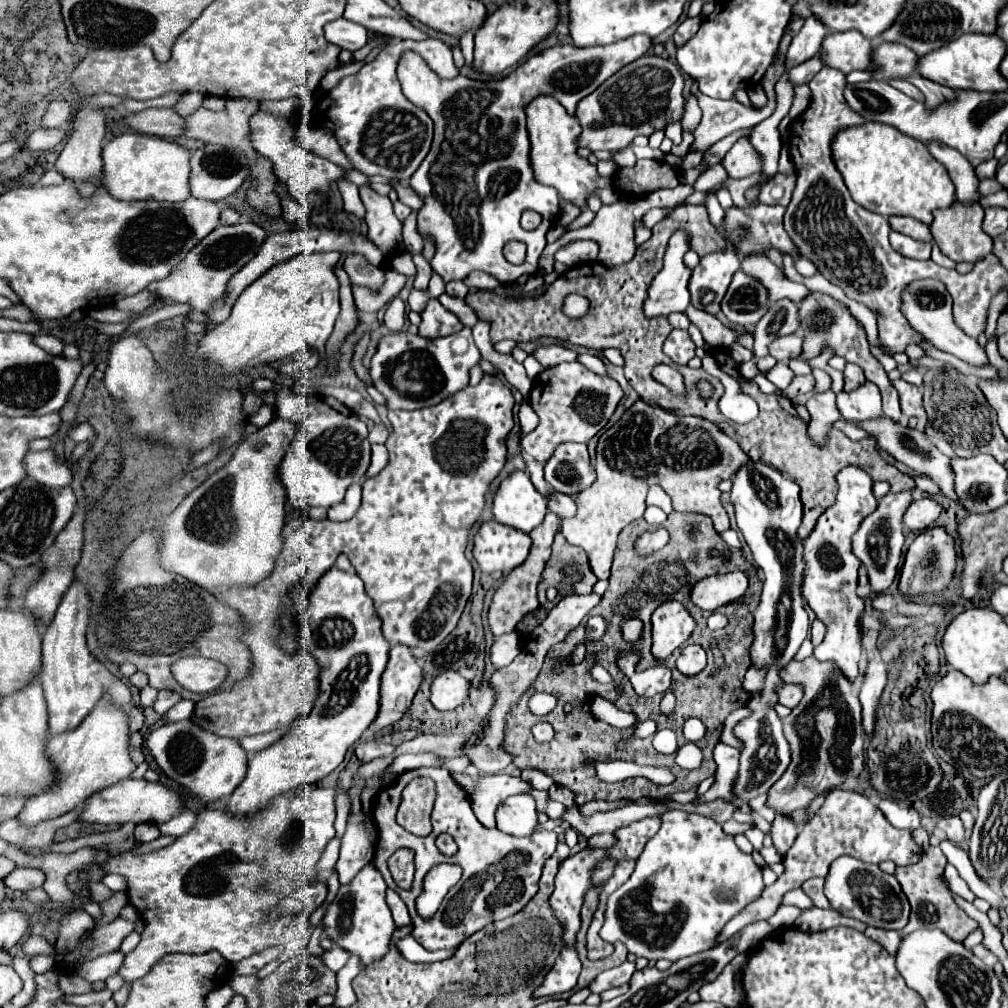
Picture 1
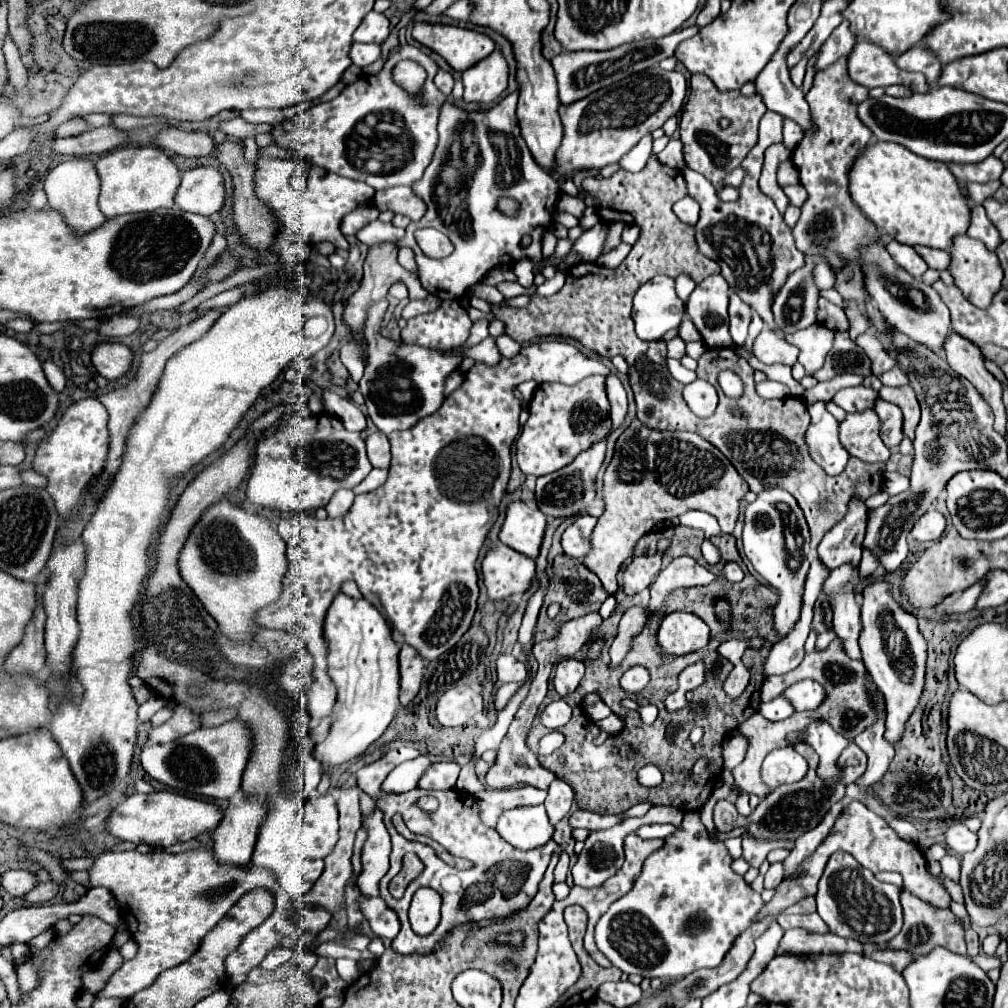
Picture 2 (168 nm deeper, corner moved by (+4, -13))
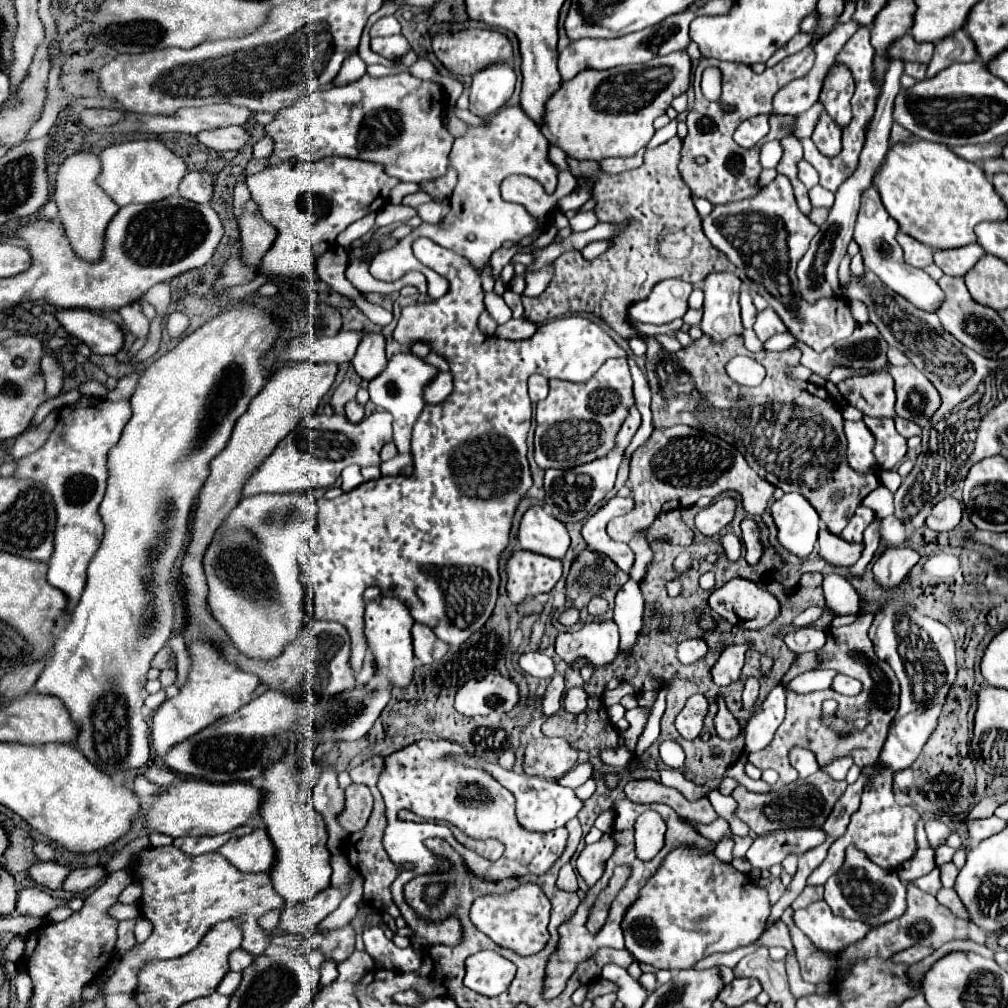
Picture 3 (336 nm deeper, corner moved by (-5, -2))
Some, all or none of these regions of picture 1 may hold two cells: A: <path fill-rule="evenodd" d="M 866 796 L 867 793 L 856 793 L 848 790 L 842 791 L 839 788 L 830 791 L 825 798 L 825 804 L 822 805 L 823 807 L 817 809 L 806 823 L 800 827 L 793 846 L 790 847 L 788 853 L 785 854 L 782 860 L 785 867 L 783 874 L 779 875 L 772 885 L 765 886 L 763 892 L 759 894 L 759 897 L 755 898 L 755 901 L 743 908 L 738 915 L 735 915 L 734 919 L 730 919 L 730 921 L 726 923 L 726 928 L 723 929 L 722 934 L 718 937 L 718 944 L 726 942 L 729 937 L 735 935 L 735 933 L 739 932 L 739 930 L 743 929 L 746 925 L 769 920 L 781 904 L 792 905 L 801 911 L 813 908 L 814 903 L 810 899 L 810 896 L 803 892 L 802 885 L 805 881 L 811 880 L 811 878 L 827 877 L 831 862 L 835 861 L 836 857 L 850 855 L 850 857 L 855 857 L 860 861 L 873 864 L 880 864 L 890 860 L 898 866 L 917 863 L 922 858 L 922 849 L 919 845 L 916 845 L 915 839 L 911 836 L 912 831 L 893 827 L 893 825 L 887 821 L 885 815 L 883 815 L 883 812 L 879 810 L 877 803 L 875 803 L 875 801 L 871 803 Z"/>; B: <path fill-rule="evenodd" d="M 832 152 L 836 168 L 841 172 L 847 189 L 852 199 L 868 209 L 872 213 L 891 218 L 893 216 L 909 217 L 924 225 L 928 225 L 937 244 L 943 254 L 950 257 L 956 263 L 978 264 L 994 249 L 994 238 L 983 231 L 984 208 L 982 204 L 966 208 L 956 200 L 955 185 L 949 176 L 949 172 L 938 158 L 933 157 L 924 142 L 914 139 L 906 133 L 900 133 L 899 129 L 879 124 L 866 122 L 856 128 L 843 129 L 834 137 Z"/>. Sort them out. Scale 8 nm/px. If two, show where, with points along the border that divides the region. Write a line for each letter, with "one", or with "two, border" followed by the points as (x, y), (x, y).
A: two, border (801, 888), (792, 888), (788, 891), (782, 897), (782, 903)
B: two, border (957, 201), (949, 208), (939, 208), (933, 214), (930, 226)

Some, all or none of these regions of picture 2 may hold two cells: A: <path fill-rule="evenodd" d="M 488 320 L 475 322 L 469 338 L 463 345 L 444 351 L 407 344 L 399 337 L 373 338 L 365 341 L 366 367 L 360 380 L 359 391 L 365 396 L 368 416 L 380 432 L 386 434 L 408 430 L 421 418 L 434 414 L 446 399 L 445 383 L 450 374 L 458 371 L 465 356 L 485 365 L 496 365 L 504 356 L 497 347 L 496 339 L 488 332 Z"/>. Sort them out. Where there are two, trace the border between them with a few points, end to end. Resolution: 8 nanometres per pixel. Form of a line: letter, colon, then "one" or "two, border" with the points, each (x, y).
A: two, border (489, 336), (470, 347), (464, 353), (465, 355)

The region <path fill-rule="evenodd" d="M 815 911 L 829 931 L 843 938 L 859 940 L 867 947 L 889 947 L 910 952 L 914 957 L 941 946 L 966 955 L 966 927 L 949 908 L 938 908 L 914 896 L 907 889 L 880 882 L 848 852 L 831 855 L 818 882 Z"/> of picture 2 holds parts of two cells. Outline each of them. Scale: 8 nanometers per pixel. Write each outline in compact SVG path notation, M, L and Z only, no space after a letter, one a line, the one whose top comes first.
M848 852L831 855L818 882L815 911L829 927L829 931L843 938L859 940L867 947L888 947L904 923L900 892L902 888L880 882L876 875L863 868Z
M904 888L900 892L900 904L904 923L899 934L888 942L889 948L910 952L914 957L918 957L922 954L928 954L936 946L941 946L955 954L966 955L966 927L963 920L949 908L933 906Z

